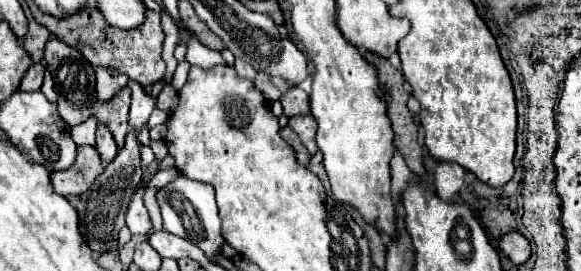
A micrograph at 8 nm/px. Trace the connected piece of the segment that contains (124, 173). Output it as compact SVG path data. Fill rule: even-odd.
M128 133L124 149L118 151L116 159L112 163L108 163L108 167L104 169L102 175L96 177L90 191L86 191L78 197L76 209L78 209L78 217L80 217L80 233L96 255L102 255L106 251L118 251L118 231L124 223L124 213L128 209L132 193L140 185L140 179L142 179L140 147L138 147L134 133Z

